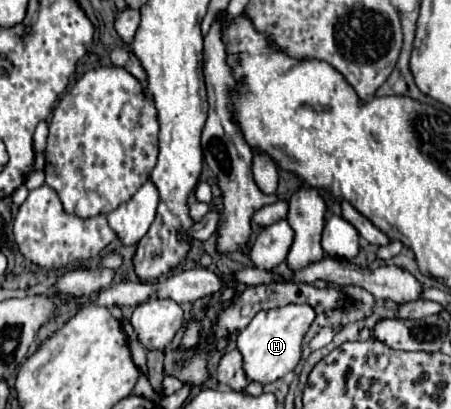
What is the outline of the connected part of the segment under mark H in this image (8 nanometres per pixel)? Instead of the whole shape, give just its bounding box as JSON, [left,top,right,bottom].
[236,303,316,385]

